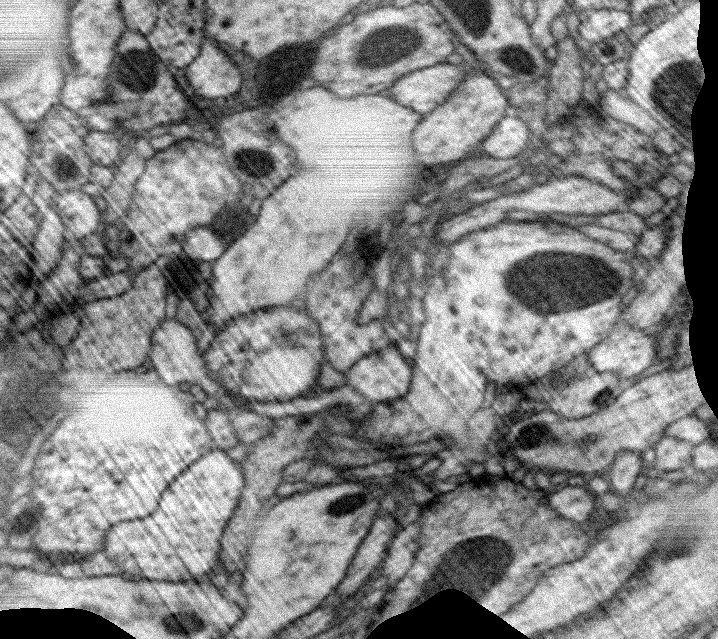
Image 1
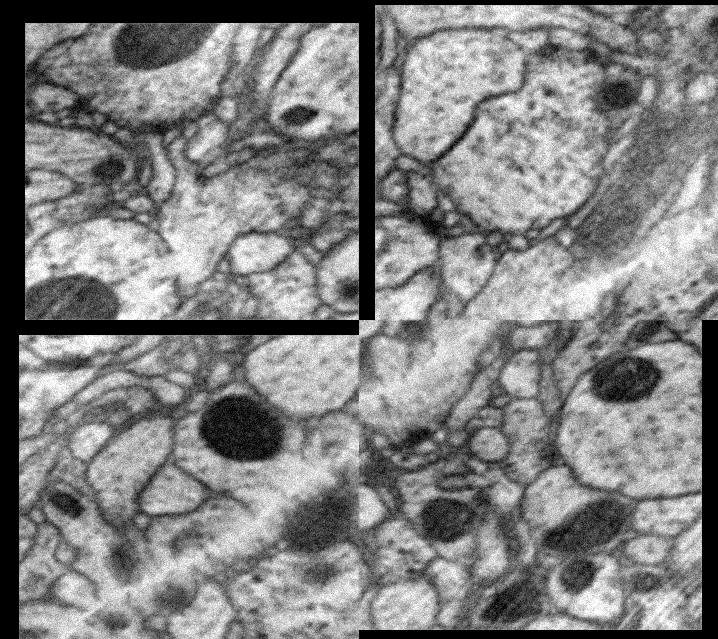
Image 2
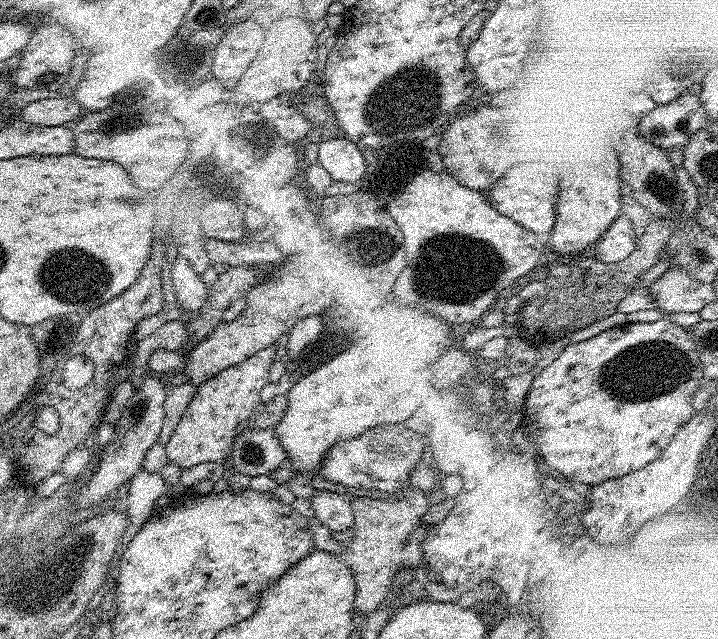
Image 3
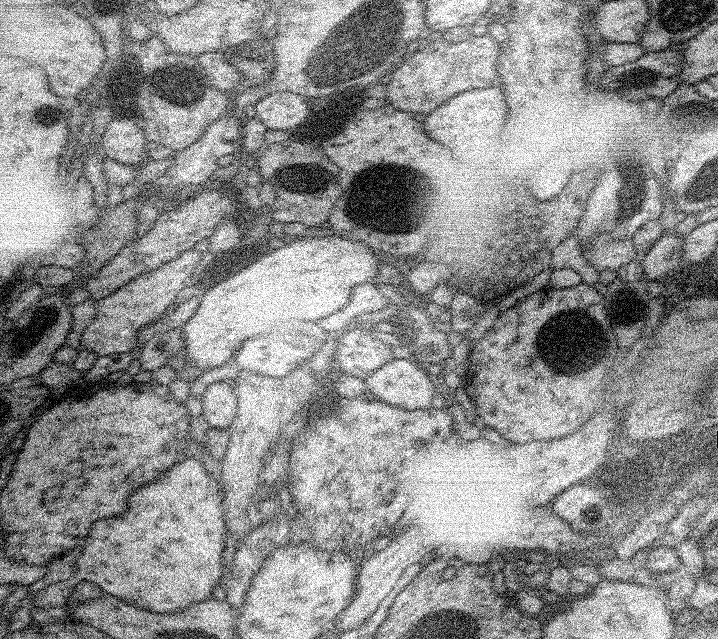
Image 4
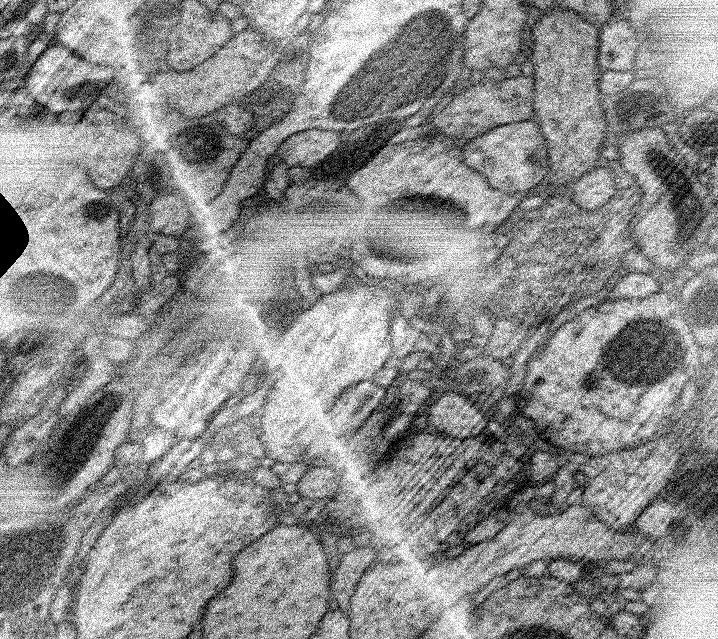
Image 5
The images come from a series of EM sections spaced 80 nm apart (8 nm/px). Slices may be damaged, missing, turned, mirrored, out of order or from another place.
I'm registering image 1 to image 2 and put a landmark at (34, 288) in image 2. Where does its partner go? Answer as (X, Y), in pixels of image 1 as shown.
(601, 299)

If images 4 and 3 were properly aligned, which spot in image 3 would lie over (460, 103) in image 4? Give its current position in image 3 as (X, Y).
(513, 177)

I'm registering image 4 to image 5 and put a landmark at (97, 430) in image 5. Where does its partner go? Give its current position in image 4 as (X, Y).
(33, 341)

